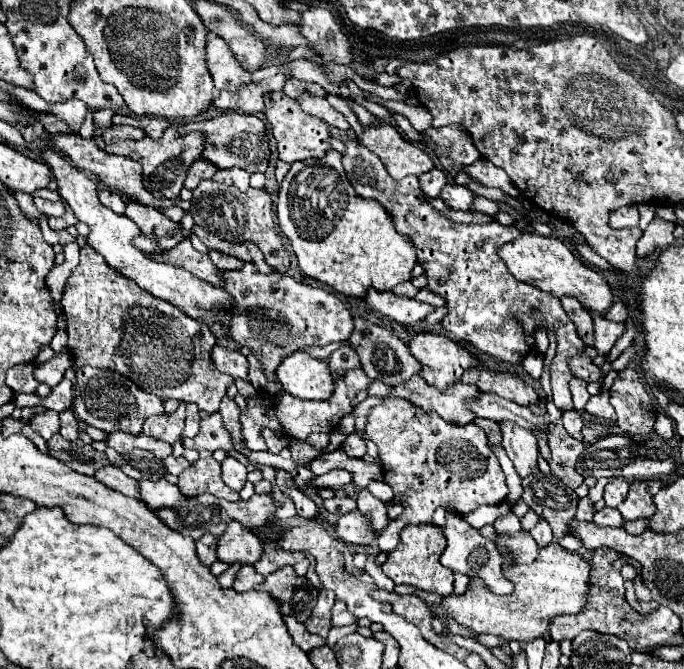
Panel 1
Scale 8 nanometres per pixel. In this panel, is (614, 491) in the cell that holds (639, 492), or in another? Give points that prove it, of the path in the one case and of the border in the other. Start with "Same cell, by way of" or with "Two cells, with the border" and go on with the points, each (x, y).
Two cells, with the border (617, 507), (619, 506), (619, 504), (621, 504), (623, 500), (625, 500), (625, 498), (627, 498), (630, 483)

